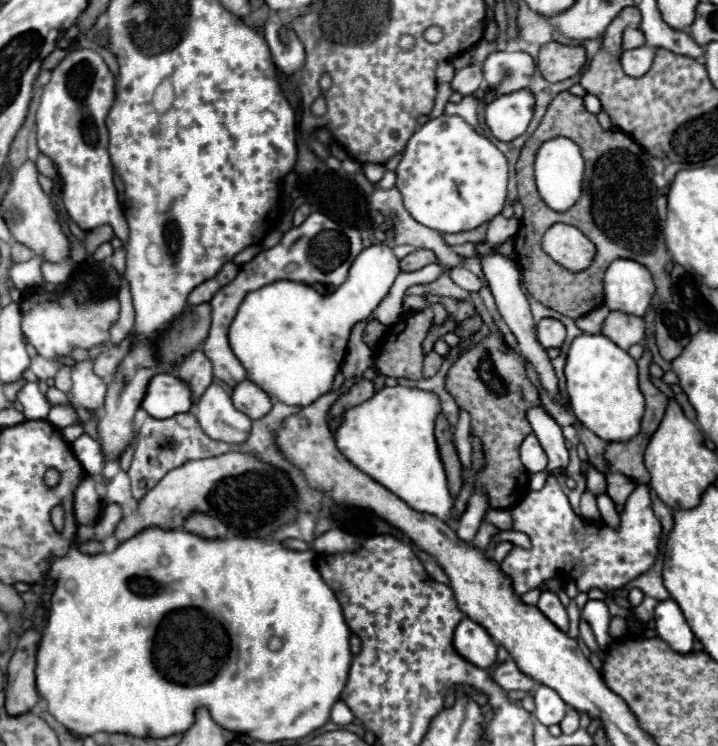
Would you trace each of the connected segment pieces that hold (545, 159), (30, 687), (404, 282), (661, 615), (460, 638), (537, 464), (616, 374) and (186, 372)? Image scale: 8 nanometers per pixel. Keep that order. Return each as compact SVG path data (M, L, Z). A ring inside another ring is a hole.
M556 137L542 143L542 149L536 154L534 175L539 195L542 195L542 199L546 201L550 209L554 211L570 209L580 197L580 185L582 185L582 175L584 175L584 159L580 155L578 145L566 137ZM544 147L554 147L554 159L552 159L552 153L546 151Z
M26 631L8 665L8 685L6 685L6 713L10 717L20 717L38 703L38 693L34 687L34 655L40 633Z
M428 265L420 271L414 273L400 273L390 289L390 293L382 299L382 303L376 307L376 311L370 315L370 319L376 321L396 321L402 317L402 301L406 295L406 289L412 285L420 285L420 283L430 283L434 281L438 275L442 273L442 269L438 265Z
M664 599L656 605L654 611L656 631L658 635L676 651L676 653L690 653L694 643L694 633L688 627L680 607L674 599Z
M464 617L456 627L454 649L460 657L480 669L488 669L496 661L496 645L492 643L488 631L470 617Z
M530 433L524 443L520 445L520 459L522 459L522 465L530 471L530 473L540 473L546 469L548 465L548 457L544 453L544 449L540 447L538 439L534 433Z
M578 335L568 351L566 391L576 419L604 441L628 441L640 431L644 397L638 389L636 361L604 335Z
M194 351L176 371L176 377L184 383L188 383L192 391L192 409L196 409L200 395L206 391L206 387L212 383L212 363L202 351Z

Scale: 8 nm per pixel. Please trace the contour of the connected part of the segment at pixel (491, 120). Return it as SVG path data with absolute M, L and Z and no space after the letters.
M522 89L516 93L500 95L484 107L486 125L498 141L514 141L522 135L534 115L534 97Z

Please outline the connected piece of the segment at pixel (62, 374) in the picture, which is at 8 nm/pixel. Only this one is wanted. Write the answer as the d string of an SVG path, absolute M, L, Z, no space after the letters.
M60 367L60 371L58 371L58 375L56 375L56 387L60 389L60 391L64 391L66 395L70 395L70 391L72 391L72 381L70 381L70 367Z

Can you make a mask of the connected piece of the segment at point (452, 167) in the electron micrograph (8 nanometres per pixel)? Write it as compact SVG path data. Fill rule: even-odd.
M440 115L420 125L410 137L402 153L402 159L396 167L396 187L404 197L406 211L418 223L438 233L460 233L490 221L504 207L504 199L508 193L506 185L508 185L506 157L496 149L496 145L488 137L480 135L460 115Z

